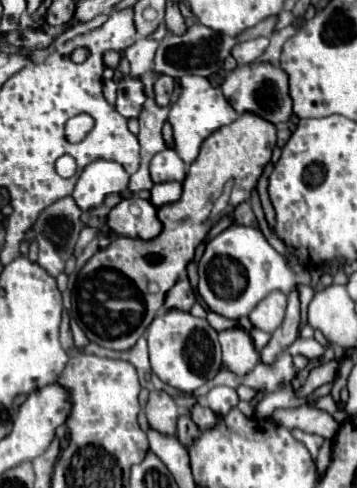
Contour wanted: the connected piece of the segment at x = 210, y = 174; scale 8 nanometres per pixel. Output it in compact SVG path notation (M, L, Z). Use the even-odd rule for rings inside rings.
M242 113L234 123L220 127L202 143L200 155L190 165L184 179L182 197L158 209L158 219L162 223L158 237L116 237L106 249L100 249L90 257L78 273L74 289L76 309L70 309L70 315L92 343L114 351L126 351L136 345L164 305L168 289L194 259L198 243L206 239L212 225L216 225L220 217L230 215L240 203L250 201L252 189L256 187L264 165L270 161L274 147L276 127L252 113ZM228 181L234 181L228 207L222 213L212 215L212 207L224 193Z

